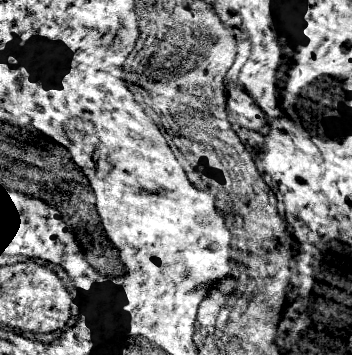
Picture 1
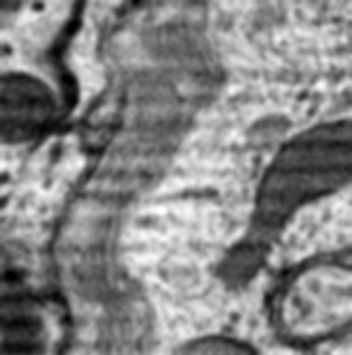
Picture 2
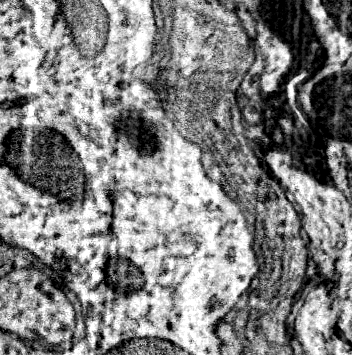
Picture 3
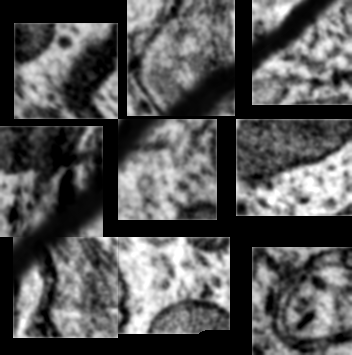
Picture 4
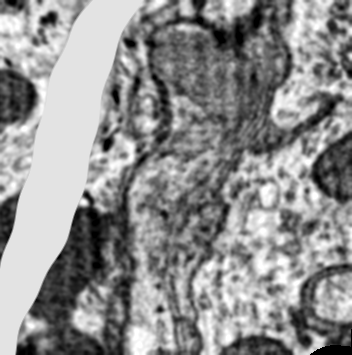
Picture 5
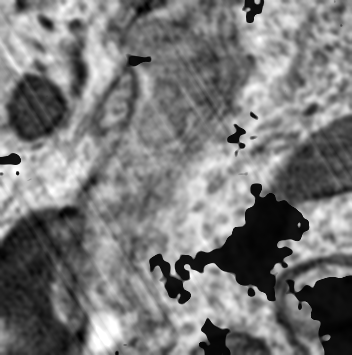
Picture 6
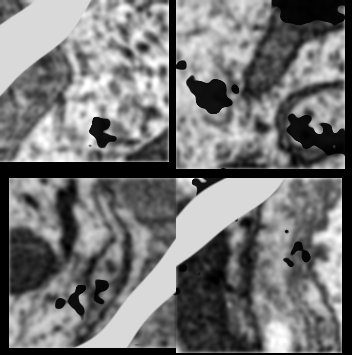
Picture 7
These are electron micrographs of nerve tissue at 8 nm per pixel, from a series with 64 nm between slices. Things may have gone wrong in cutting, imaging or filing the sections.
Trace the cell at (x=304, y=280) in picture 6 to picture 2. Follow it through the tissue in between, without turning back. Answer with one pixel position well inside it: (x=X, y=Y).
(x=326, y=296)

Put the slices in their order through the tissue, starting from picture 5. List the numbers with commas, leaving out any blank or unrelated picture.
5, 6, 7, 1, 2, 4, 3

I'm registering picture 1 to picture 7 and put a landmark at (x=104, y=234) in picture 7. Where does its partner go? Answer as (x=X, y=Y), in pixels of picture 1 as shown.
(x=243, y=76)

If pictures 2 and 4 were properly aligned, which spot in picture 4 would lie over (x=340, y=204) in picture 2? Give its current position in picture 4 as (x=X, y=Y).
(x=332, y=174)

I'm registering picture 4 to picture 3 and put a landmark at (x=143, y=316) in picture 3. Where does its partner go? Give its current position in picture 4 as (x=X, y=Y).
(x=188, y=278)

